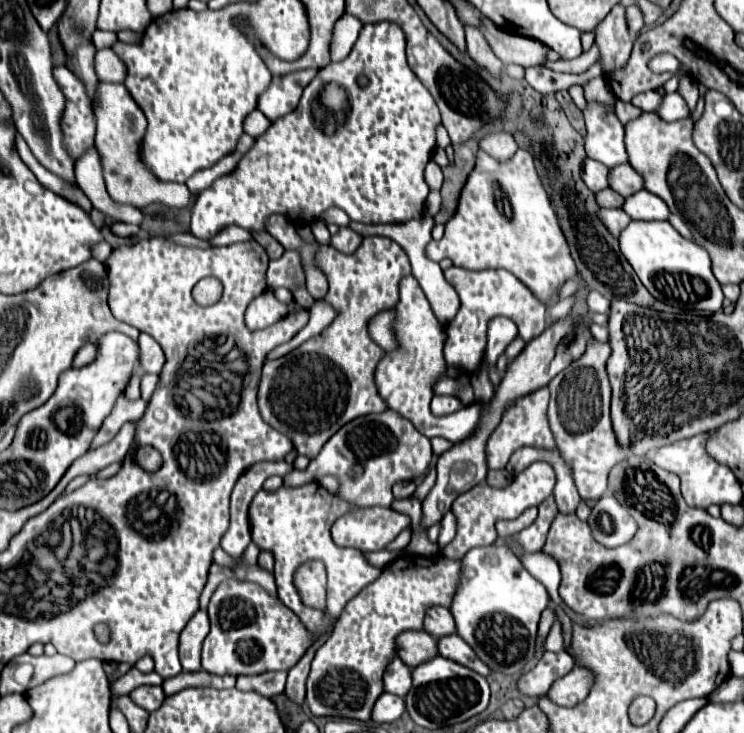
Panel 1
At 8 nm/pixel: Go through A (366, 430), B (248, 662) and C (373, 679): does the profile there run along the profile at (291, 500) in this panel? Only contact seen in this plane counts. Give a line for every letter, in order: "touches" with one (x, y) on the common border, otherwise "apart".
A: touches (348, 500)
B: touches (297, 617)
C: touches (351, 599)

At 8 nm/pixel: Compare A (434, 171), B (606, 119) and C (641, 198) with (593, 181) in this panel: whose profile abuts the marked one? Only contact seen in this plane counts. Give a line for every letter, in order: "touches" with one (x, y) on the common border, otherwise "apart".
A: apart
B: touches (599, 162)
C: apart

